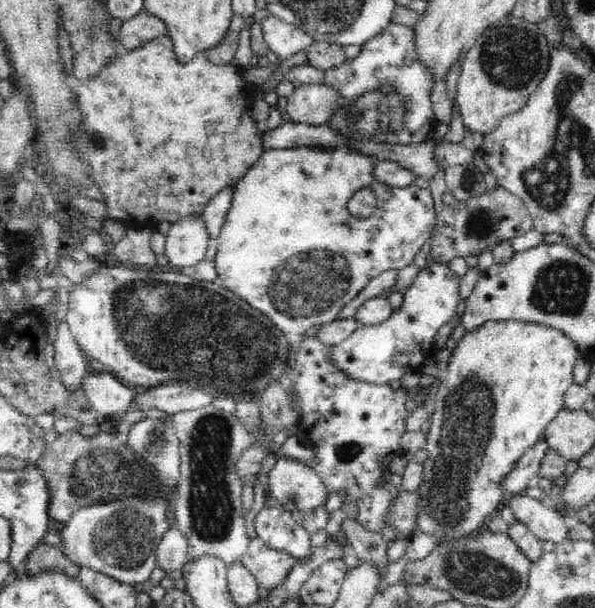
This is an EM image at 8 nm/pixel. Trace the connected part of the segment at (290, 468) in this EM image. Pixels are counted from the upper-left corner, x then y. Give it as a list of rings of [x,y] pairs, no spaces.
[[[280,455],[268,473],[266,485],[269,494],[290,512],[294,509],[306,514],[313,512],[326,503],[330,494],[322,478],[310,465]]]

